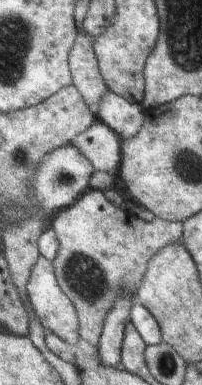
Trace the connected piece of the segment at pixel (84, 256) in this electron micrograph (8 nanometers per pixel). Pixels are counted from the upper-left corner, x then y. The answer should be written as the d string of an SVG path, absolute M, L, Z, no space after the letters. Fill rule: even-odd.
M93 188L87 189L69 206L55 211L49 227L53 228L59 242L57 255L52 261L59 287L75 306L80 321L80 337L97 348L105 318L114 302L124 292L136 295L151 258L165 246L179 242L182 234L182 222L168 222L161 218L146 222L131 211L119 209L101 190Z

